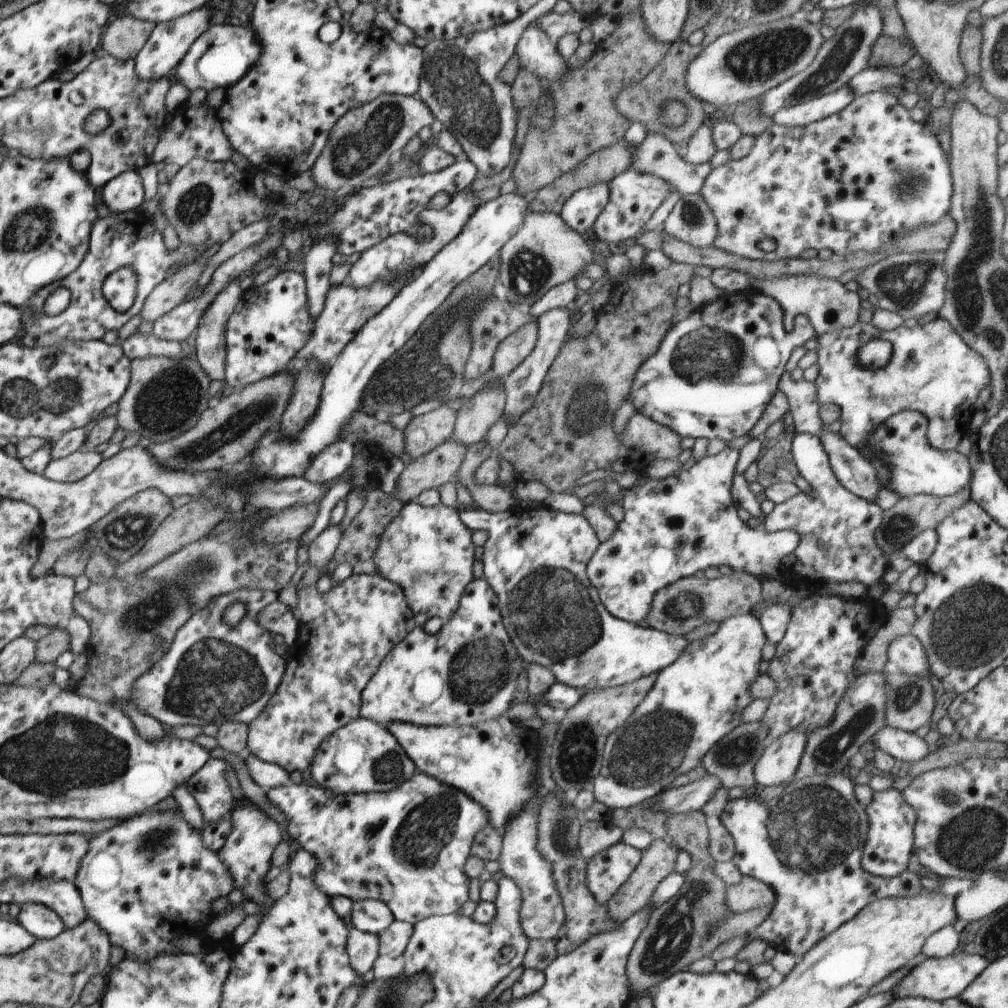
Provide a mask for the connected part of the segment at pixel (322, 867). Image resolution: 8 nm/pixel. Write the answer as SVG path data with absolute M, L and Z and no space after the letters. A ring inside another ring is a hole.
M417 770L412 774L412 778L408 778L406 782L402 782L394 790L382 793L334 794L331 790L325 790L322 786L308 786L304 783L288 782L286 785L265 790L265 794L268 800L286 816L286 820L289 822L288 831L294 845L302 847L316 856L314 884L318 886L318 890L322 890L330 899L332 896L346 896L346 898L353 900L354 903L364 899L381 900L388 905L396 921L409 922L410 924L431 916L454 914L469 900L468 884L470 878L465 872L465 864L468 857L471 856L472 841L476 834L482 828L485 828L489 820L488 812L458 788L448 786L448 784L436 780L433 776L422 774Z

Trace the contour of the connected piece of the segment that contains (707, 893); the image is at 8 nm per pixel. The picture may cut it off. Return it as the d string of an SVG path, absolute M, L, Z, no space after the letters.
M701 810L692 811L688 814L670 815L666 820L666 824L664 824L669 841L676 845L679 850L686 850L690 854L691 870L685 873L684 886L680 888L680 892L651 912L650 918L646 922L646 928L640 932L640 936L634 943L628 964L626 965L626 974L628 974L628 980L630 980L632 998L638 998L644 994L644 990L656 986L658 982L662 982L662 980L672 974L686 971L692 962L702 957L710 957L712 952L718 948L718 945L726 942L726 940L730 940L734 936L744 936L744 934L752 932L752 930L756 930L768 918L768 914L771 913L773 904L746 912L738 912L738 914L728 910L725 900L726 892L721 889L723 881L712 870L714 861L708 853L709 828L706 825L706 817Z

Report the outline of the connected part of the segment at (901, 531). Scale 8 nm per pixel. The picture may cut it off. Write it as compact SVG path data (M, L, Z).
M962 488L962 490L950 494L950 496L922 493L901 498L892 508L883 511L882 524L876 530L876 544L878 544L878 548L884 552L884 556L888 559L898 555L900 548L906 542L912 540L923 530L935 530L946 516L957 511L968 500L971 500L971 490L969 488Z

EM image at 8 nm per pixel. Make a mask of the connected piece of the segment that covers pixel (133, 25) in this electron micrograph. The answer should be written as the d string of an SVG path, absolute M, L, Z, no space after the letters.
M120 15L111 22L103 36L103 53L120 60L135 60L143 46L150 40L154 22L142 22L132 15Z

